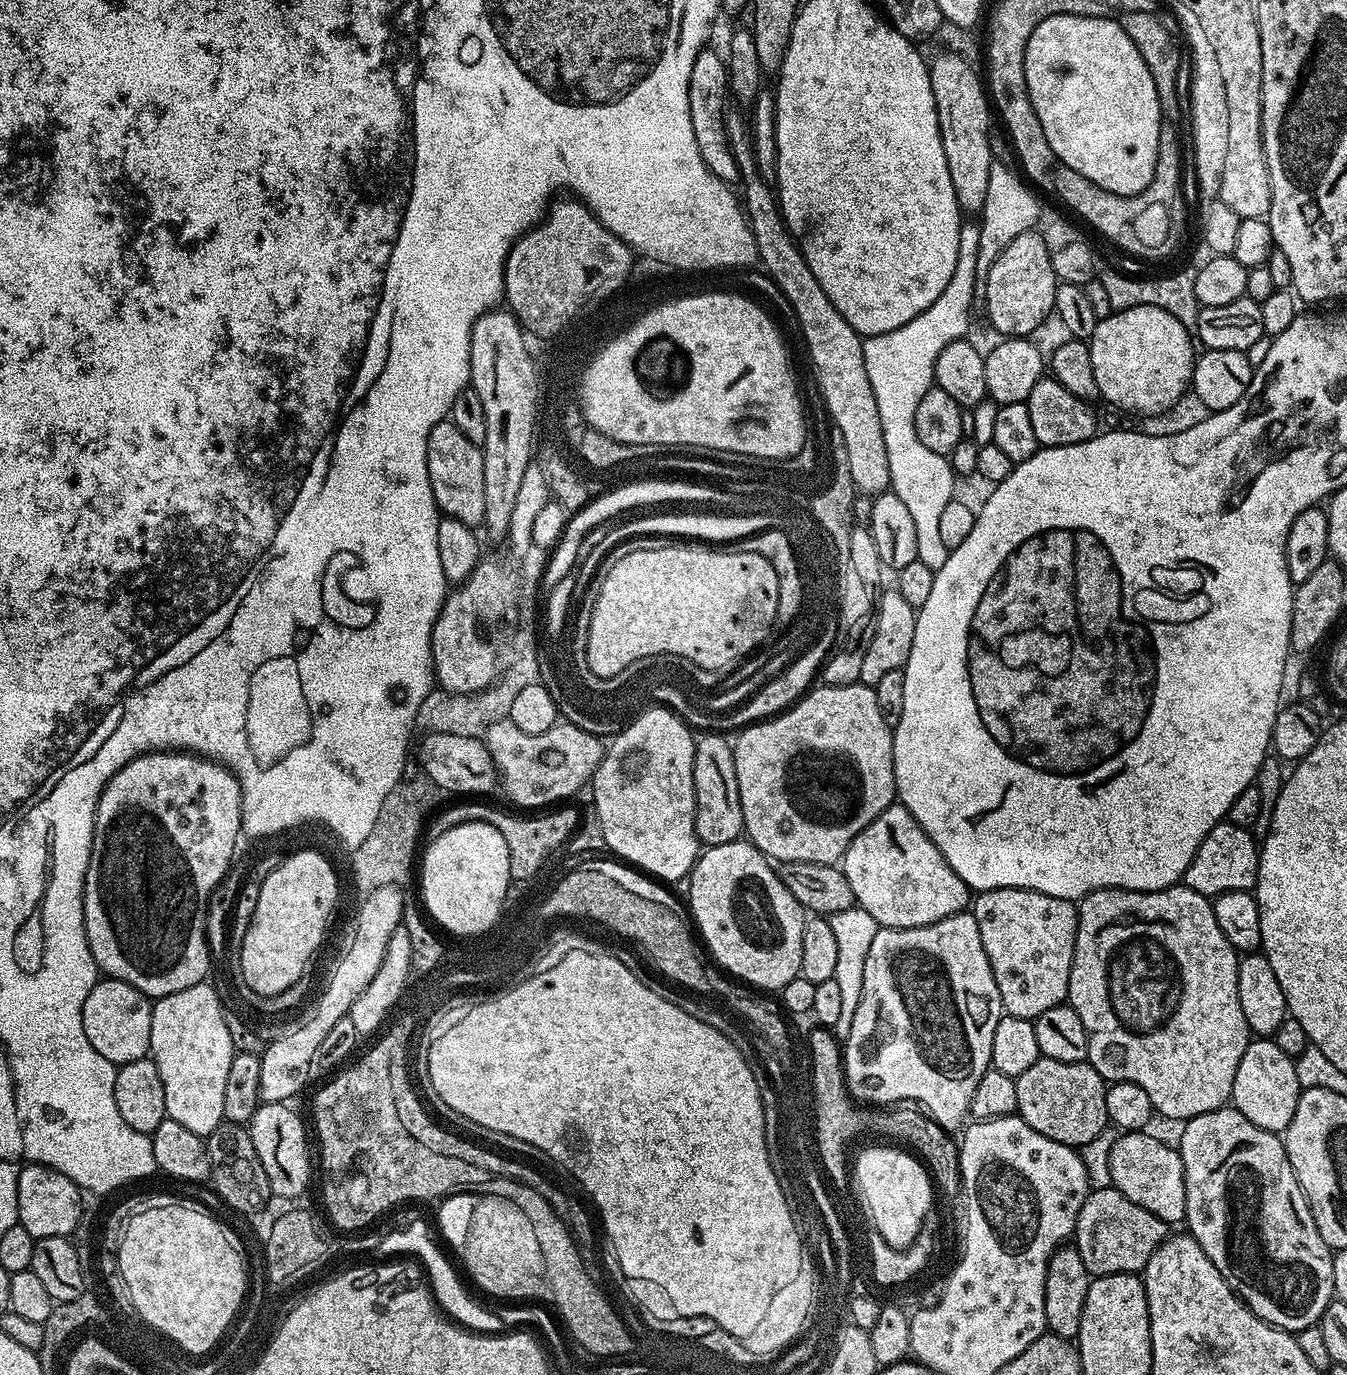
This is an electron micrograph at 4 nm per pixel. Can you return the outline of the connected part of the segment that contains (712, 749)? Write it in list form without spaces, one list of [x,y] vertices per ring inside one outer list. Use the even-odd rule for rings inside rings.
[[[720,734],[695,737],[694,794],[696,795],[696,838],[701,845],[725,844],[741,839],[744,832],[742,802],[738,794],[738,778],[732,757],[733,745]]]

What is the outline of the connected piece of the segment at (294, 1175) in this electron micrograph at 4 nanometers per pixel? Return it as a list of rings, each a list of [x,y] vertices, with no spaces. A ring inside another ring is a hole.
[[[281,1102],[278,1104],[261,1103],[259,1107],[257,1108],[256,1112],[253,1113],[250,1119],[250,1131],[252,1134],[252,1141],[254,1142],[254,1150],[258,1150],[258,1158],[262,1162],[262,1170],[266,1170],[266,1178],[270,1178],[270,1186],[272,1187],[273,1197],[281,1196],[282,1198],[292,1202],[296,1200],[295,1196],[300,1196],[303,1194],[304,1191],[307,1190],[308,1179],[310,1179],[311,1176],[314,1176],[314,1160],[313,1160],[313,1157],[312,1157],[312,1160],[310,1157],[308,1157],[308,1140],[310,1144],[309,1133],[308,1133],[308,1136],[306,1133],[304,1133],[304,1124],[302,1121],[300,1121],[299,1114],[296,1113],[294,1109],[288,1108],[288,1107],[292,1107],[292,1106],[289,1106],[287,1103],[284,1103],[284,1102]]]

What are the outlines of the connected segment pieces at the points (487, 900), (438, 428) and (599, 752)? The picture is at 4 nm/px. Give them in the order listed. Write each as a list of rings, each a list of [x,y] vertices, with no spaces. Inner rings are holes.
[[[466,822],[446,830],[446,834],[435,837],[432,845],[424,852],[424,865],[418,868],[418,888],[424,891],[423,907],[428,907],[427,915],[437,920],[448,932],[458,938],[465,938],[469,932],[488,928],[496,917],[496,908],[500,908],[500,896],[504,896],[504,880],[508,880],[508,852],[504,852],[504,840],[492,832],[485,824]]]
[[[441,422],[430,430],[428,439],[428,473],[434,502],[449,520],[469,526],[480,526],[486,514],[484,489],[484,454],[481,445],[470,442],[462,430],[450,422]]]
[[[500,720],[496,722],[495,724],[492,724],[489,726],[487,732],[483,734],[482,739],[484,741],[484,744],[486,747],[488,747],[488,752],[492,755],[492,760],[496,763],[496,770],[499,774],[499,777],[504,780],[506,783],[508,783],[508,796],[510,799],[513,800],[514,803],[517,804],[517,809],[520,810],[540,810],[543,809],[545,806],[552,806],[550,804],[554,803],[555,800],[564,800],[567,798],[567,796],[572,796],[575,794],[576,791],[579,790],[580,787],[587,785],[589,781],[591,781],[592,775],[596,773],[596,768],[599,766],[600,761],[604,759],[604,754],[606,751],[606,744],[601,737],[596,736],[594,733],[590,732],[590,738],[588,738],[588,732],[587,734],[582,734],[582,728],[579,728],[578,725],[571,724],[569,722],[558,722],[555,724],[554,727],[552,727],[550,730],[546,730],[546,738],[540,738],[540,734],[538,734],[538,740],[526,740],[524,738],[524,734],[522,734],[522,730],[514,730],[513,728],[510,728],[510,720]]]

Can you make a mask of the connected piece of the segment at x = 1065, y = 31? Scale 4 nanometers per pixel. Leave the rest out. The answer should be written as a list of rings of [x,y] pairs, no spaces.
[[[1058,14],[1048,17],[1044,22],[1039,22],[1033,34],[1029,38],[1029,44],[1025,48],[1025,82],[1028,87],[1028,96],[1033,104],[1034,113],[1042,124],[1042,134],[1046,134],[1046,140],[1050,142],[1051,150],[1070,170],[1082,174],[1086,178],[1104,190],[1112,191],[1115,195],[1136,196],[1142,190],[1146,190],[1148,183],[1156,173],[1158,162],[1158,140],[1159,123],[1161,110],[1159,96],[1155,90],[1154,78],[1150,76],[1147,63],[1143,60],[1142,54],[1138,52],[1134,42],[1126,36],[1122,30],[1119,19],[1102,17],[1078,17],[1074,14]]]

